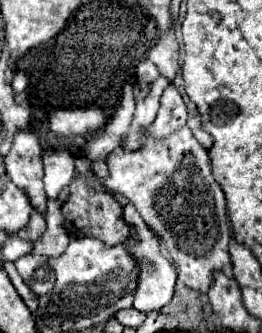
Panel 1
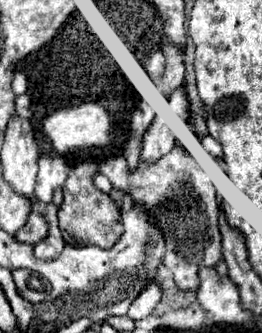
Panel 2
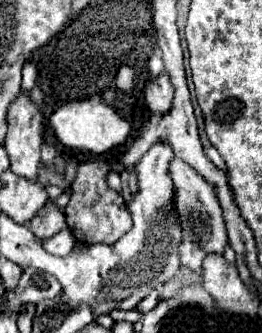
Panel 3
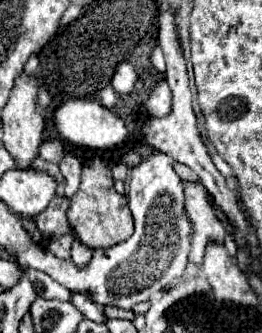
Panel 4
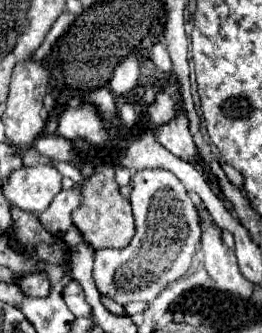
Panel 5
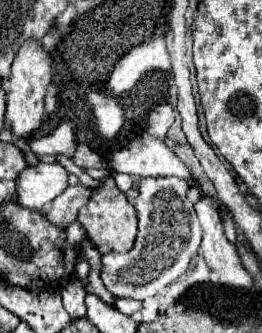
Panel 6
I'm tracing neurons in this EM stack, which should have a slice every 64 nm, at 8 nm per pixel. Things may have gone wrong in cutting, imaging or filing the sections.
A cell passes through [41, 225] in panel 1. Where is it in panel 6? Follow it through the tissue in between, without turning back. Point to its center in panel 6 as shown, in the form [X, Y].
[63, 211]

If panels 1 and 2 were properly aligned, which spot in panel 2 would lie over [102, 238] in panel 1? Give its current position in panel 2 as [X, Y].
[95, 244]

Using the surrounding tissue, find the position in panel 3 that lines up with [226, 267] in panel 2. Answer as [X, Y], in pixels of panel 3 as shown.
[232, 262]

